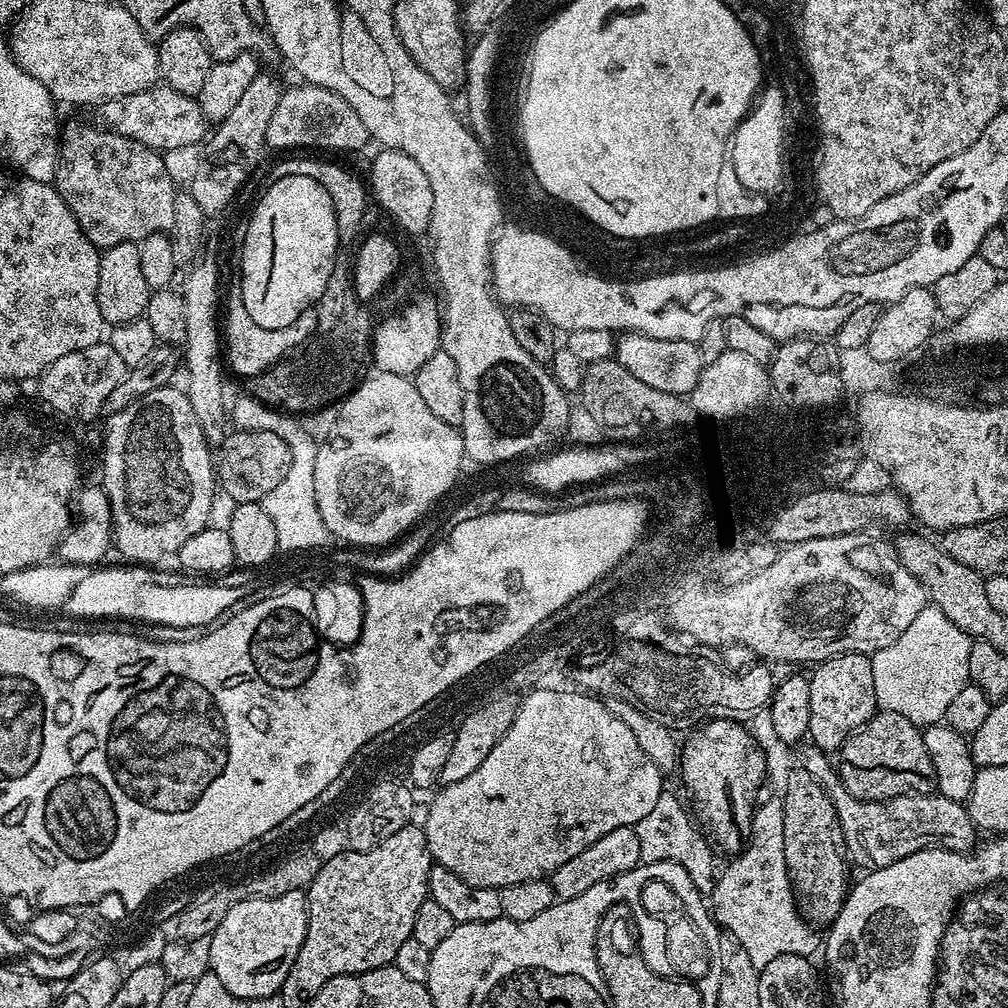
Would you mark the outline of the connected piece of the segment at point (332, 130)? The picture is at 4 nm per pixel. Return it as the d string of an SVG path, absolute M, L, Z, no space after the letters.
M305 82L298 83L297 88L285 87L280 94L278 110L274 110L274 118L270 118L270 130L266 141L271 148L345 148L352 152L370 137L366 126L362 126L362 118L338 94L326 90L322 86L314 86Z

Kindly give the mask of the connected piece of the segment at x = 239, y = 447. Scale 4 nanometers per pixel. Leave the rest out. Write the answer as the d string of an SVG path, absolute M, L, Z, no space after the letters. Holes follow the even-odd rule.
M264 426L249 427L247 430L233 430L225 435L218 452L218 476L222 481L222 492L236 504L254 504L263 501L274 486L284 477L284 471L290 466L292 453L279 444L280 436ZM256 444L268 444L256 452Z

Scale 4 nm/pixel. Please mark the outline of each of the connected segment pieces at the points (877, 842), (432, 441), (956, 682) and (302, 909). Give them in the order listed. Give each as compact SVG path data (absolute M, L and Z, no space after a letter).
M811 742L805 743L798 752L799 767L810 774L810 778L818 781L826 790L830 802L834 802L834 810L842 826L844 847L849 857L858 855L861 848L868 855L871 867L878 869L890 866L902 858L912 858L914 854L927 848L967 854L977 847L978 829L961 801L939 794L896 796L892 800L859 800L854 798L854 794L850 794L850 790L846 790L840 780L839 771L834 764L832 768L828 760L831 760L829 753L823 752L817 744Z
M377 371L376 376L369 375L361 379L355 389L348 393L346 399L339 405L340 417L332 428L325 444L321 443L316 450L316 462L314 464L314 494L318 502L318 510L322 514L322 520L326 522L329 533L336 536L348 546L388 546L401 539L419 521L419 516L431 506L435 500L440 500L452 488L456 475L460 472L460 463L466 460L464 451L464 437L453 425L447 424L422 402L422 394L418 394L415 383L407 376L399 376L393 372Z
M927 606L905 628L899 629L896 641L879 649L871 657L874 670L874 694L883 711L902 714L917 726L939 724L946 706L954 702L958 690L969 683L968 663L972 640L954 626L946 614Z
M303 891L238 902L210 937L210 969L230 994L243 1000L276 996L306 938L308 901Z

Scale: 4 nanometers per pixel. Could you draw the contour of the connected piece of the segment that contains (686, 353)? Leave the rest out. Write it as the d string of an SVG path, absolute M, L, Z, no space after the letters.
M629 331L615 341L614 356L622 366L626 366L626 370L630 370L630 374L634 374L634 378L646 382L646 386L684 398L695 390L706 365L705 358L700 357L700 346L691 340L667 340Z

